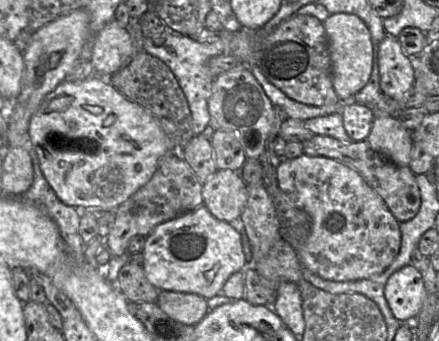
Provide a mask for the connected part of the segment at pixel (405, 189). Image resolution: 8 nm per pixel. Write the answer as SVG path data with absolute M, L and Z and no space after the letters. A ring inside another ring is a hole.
M314 134L303 143L303 152L309 156L324 156L341 161L358 172L366 183L384 200L399 222L414 218L421 205L420 190L410 166L398 166L375 152L366 140L344 143L327 135Z

